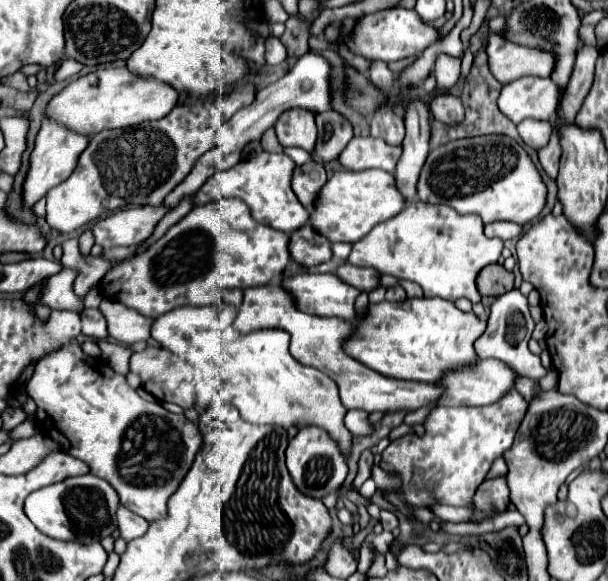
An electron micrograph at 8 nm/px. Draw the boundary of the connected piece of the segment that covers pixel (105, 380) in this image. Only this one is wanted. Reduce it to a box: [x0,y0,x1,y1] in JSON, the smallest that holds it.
[24,341,202,521]

